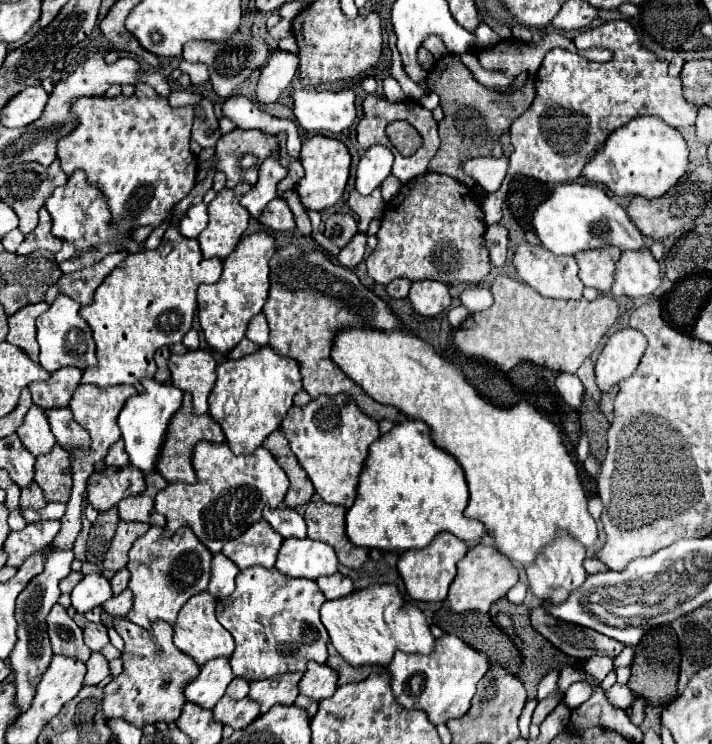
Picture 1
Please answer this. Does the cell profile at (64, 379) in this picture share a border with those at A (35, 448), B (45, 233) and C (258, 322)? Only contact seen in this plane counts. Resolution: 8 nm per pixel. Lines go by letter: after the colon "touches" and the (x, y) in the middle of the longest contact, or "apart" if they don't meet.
A: touches (39, 406)
B: apart
C: apart

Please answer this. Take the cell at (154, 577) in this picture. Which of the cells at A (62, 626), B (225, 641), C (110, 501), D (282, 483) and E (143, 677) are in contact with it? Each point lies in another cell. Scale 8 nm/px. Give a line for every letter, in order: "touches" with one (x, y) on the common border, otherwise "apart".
A: apart
B: touches (185, 603)
C: apart
D: touches (193, 532)
E: touches (151, 625)

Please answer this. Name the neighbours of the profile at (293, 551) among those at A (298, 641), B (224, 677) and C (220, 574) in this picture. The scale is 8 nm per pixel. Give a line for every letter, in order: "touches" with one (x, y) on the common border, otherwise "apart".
A: touches (294, 576)
B: apart
C: apart

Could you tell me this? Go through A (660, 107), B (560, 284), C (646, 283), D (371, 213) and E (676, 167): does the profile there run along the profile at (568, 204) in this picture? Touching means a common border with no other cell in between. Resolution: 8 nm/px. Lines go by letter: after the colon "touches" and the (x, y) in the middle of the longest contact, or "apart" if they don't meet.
A: touches (566, 181)
B: touches (555, 253)
C: touches (632, 250)
D: apart
E: touches (597, 185)

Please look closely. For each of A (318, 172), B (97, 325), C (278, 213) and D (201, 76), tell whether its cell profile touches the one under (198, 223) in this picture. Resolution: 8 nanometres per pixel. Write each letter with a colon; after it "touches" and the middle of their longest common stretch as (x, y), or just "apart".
A: apart
B: touches (179, 222)
C: apart
D: apart

